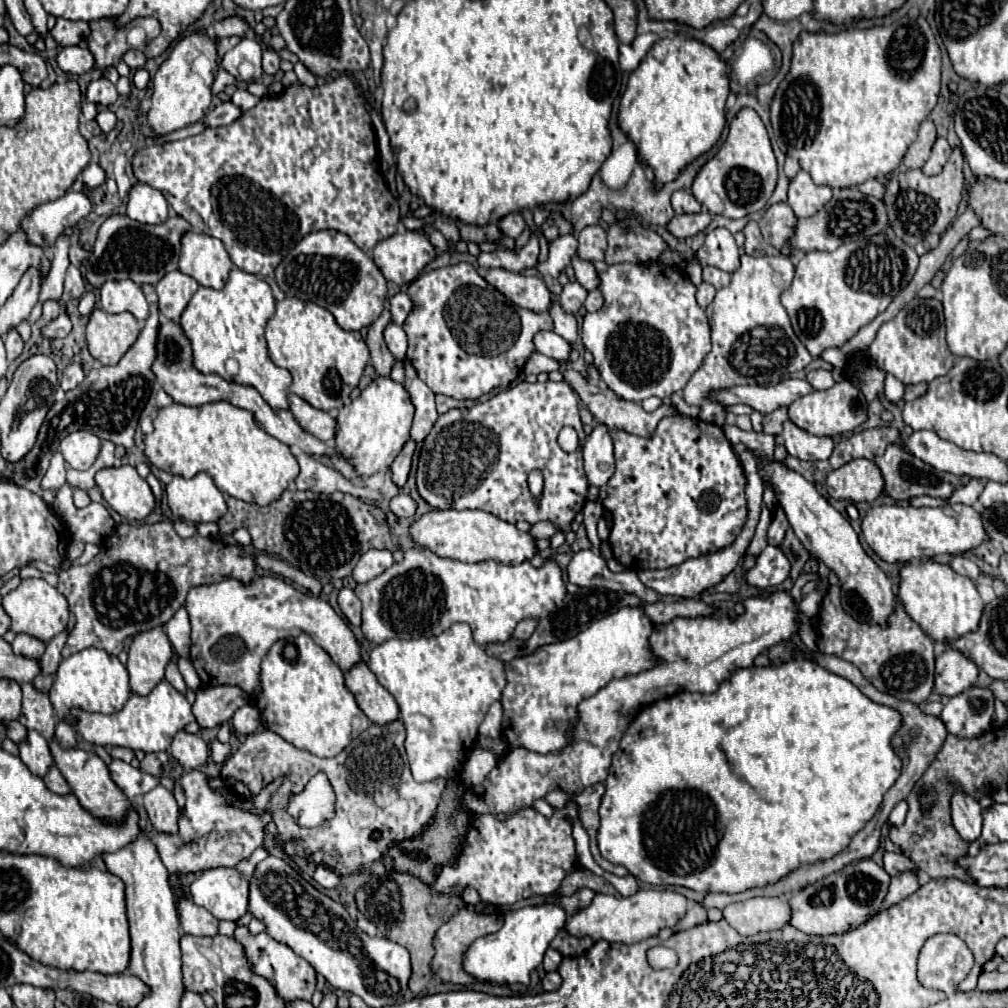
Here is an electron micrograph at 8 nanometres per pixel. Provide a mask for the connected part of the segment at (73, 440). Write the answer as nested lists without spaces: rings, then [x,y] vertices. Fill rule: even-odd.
[[[76,431],[62,439],[60,453],[74,469],[88,469],[100,453],[100,439],[92,431]]]

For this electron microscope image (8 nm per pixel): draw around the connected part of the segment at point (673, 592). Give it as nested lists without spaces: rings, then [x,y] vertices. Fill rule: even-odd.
[[[738,443],[738,445],[734,445],[734,451],[736,451],[736,455],[740,457],[742,467],[744,467],[744,473],[746,473],[746,477],[748,477],[748,483],[746,483],[748,519],[746,519],[746,523],[744,523],[744,527],[742,527],[742,533],[738,535],[738,539],[736,539],[730,547],[724,547],[724,549],[720,549],[720,551],[716,551],[716,553],[700,555],[700,557],[696,557],[696,559],[688,559],[688,561],[684,561],[684,563],[680,563],[680,565],[676,565],[676,567],[668,567],[668,569],[662,569],[662,571],[652,571],[652,569],[640,571],[640,573],[638,573],[640,581],[642,581],[646,587],[654,589],[656,593],[660,593],[660,595],[664,595],[664,597],[682,597],[682,599],[698,597],[698,595],[700,595],[702,591],[706,591],[708,587],[714,587],[716,583],[720,583],[720,581],[738,565],[738,561],[746,555],[746,547],[748,547],[748,543],[752,541],[754,529],[756,529],[758,519],[760,519],[764,483],[762,483],[762,479],[760,479],[758,473],[756,473],[756,461],[754,461],[752,453],[748,451],[748,447],[746,447],[744,443]]]

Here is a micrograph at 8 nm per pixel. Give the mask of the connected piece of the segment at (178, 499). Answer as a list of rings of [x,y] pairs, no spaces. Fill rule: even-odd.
[[[198,473],[192,479],[174,477],[166,485],[166,497],[174,517],[190,523],[218,521],[226,513],[226,501],[208,473]]]

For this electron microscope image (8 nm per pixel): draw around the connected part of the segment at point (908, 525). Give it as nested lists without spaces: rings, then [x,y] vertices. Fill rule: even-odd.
[[[882,505],[872,507],[864,521],[862,533],[874,553],[886,563],[910,563],[924,561],[934,555],[964,555],[974,551],[978,545],[988,541],[986,529],[982,527],[980,513],[970,505],[942,505],[942,507],[900,507]]]

